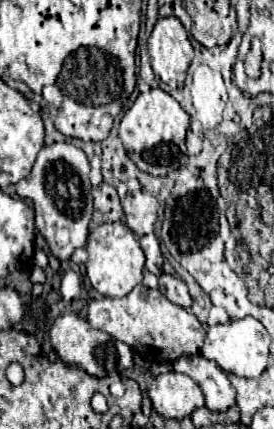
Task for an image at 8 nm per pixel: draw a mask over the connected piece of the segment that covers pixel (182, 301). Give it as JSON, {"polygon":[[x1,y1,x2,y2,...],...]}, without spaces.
{"polygon":[[163,274,159,278,159,290,177,306,181,308,189,308,193,304,191,296,189,296,189,290,187,290,187,284,183,280,177,280,175,276,169,276,169,274]]}

